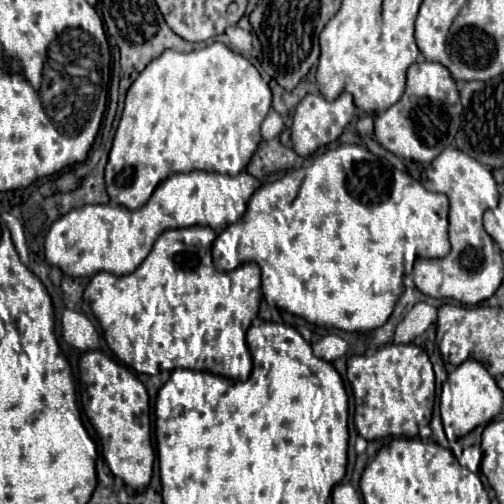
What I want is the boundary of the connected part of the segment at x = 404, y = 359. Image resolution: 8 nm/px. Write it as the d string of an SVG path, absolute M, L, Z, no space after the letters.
M389 345L371 357L353 355L347 361L347 377L353 387L353 423L367 441L383 437L417 437L419 427L429 425L435 401L435 375L423 347Z

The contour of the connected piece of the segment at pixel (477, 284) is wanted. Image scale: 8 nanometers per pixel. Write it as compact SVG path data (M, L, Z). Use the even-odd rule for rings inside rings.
M447 147L429 167L425 189L443 193L451 201L449 209L449 241L451 251L443 259L417 259L413 269L415 287L437 299L455 299L465 305L477 305L489 299L503 281L503 259L495 241L483 229L483 213L497 207L499 191L497 183L487 167L467 153Z

